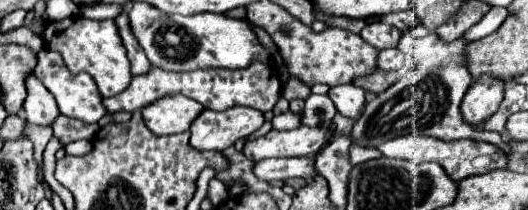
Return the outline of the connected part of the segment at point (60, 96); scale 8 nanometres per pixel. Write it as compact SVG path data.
M40 51L38 53L38 65L34 75L44 83L44 87L54 95L58 109L62 115L84 121L84 123L98 123L106 111L102 105L102 97L98 93L98 87L94 83L94 79L88 73L78 73L78 75L70 75L68 67L64 65L62 57L58 51Z

